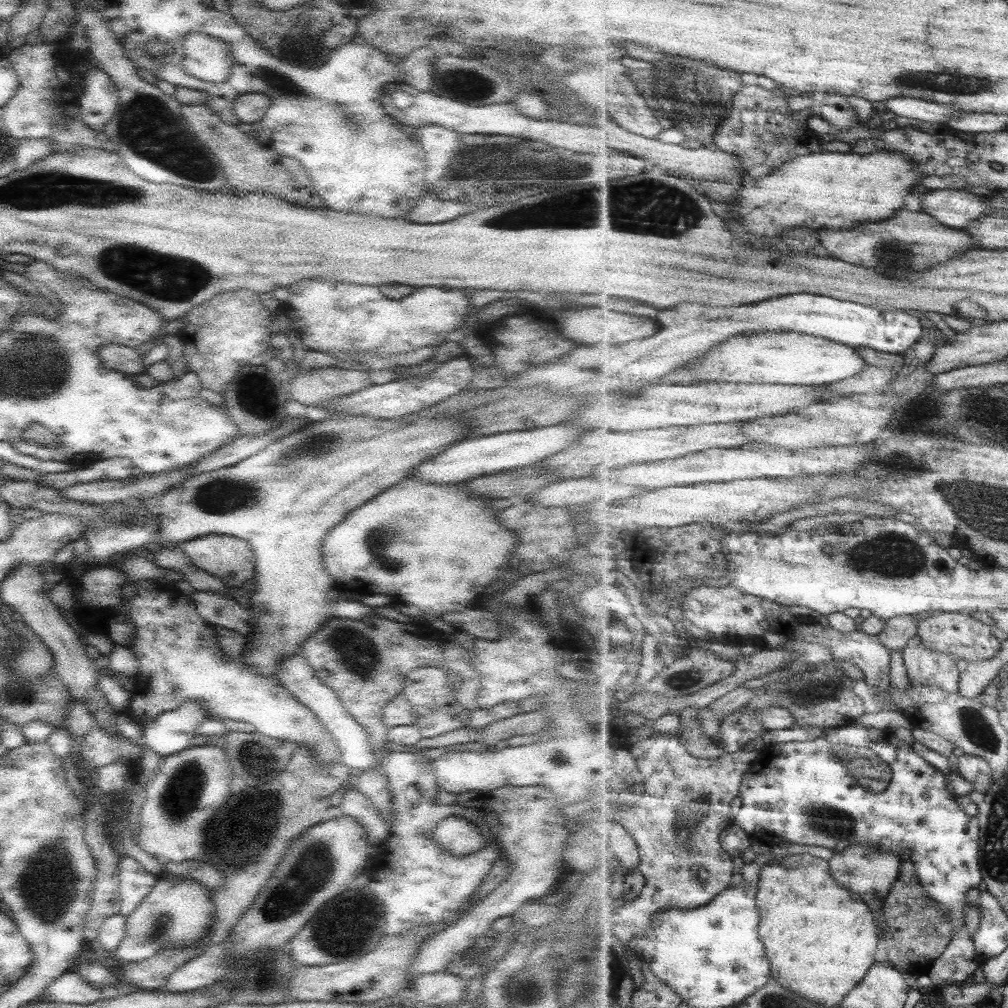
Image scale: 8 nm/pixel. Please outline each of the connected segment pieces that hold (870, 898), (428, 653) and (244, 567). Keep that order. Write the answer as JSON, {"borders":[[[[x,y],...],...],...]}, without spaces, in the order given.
{"borders":[[[[857,844],[841,853],[837,852],[829,861],[832,864],[832,870],[834,870],[834,878],[838,880],[838,883],[852,892],[858,892],[866,904],[870,905],[870,909],[877,914],[877,918],[882,924],[882,933],[886,932],[887,922],[886,915],[884,915],[886,900],[900,879],[902,865],[906,864],[906,862],[902,862],[900,854],[883,852],[871,844]]],[[[378,614],[352,620],[351,618],[332,617],[328,619],[312,636],[303,642],[300,652],[308,658],[316,676],[339,694],[344,708],[367,730],[372,750],[387,750],[388,727],[384,724],[385,706],[402,693],[406,675],[422,667],[446,669],[444,660],[445,644],[449,636],[426,624],[426,630],[412,630],[407,623],[390,620]]],[[[208,534],[208,536],[198,536],[196,540],[188,540],[181,545],[182,550],[188,558],[207,573],[222,579],[226,586],[242,586],[248,579],[255,576],[255,552],[246,540],[235,538],[234,536],[224,536],[224,534]]]]}

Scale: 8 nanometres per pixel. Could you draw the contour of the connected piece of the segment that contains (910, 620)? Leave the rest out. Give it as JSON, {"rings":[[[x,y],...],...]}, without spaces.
{"rings":[[[897,616],[887,620],[886,628],[879,636],[890,652],[906,650],[909,642],[919,636],[919,622],[922,616]]]}

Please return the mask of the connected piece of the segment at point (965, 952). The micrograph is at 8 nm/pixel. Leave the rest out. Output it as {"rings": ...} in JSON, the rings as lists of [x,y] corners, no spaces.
{"rings":[[[963,928],[956,934],[948,950],[935,960],[929,972],[934,985],[960,985],[973,983],[973,976],[982,968],[983,960],[976,950],[975,937]]]}

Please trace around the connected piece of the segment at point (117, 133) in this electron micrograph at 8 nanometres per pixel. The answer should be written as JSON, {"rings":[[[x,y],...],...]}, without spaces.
{"rings":[[[96,6],[76,16],[75,24],[86,26],[90,39],[88,50],[119,90],[118,110],[102,132],[118,144],[126,166],[140,178],[154,184],[181,184],[206,191],[227,188],[220,159],[194,134],[182,114],[181,102],[175,95],[166,95],[158,85],[150,84],[138,75],[137,66],[123,54],[122,41],[108,27],[109,21],[104,7]]]}

